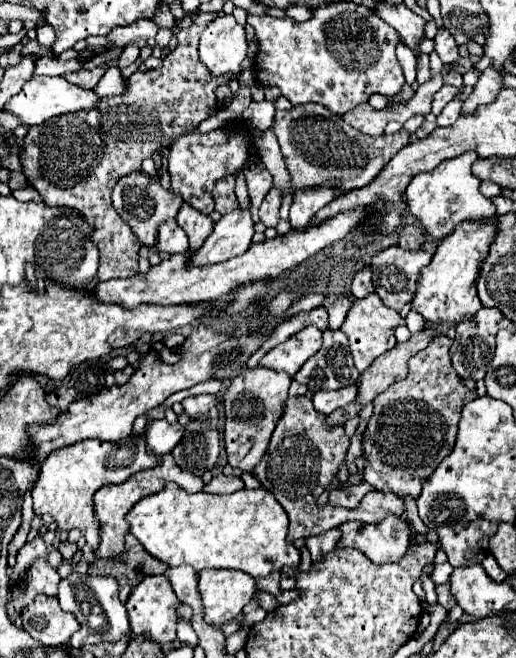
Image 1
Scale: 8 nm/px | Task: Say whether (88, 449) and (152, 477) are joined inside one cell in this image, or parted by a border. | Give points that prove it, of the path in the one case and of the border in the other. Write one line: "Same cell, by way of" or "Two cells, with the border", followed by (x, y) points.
Two cells, with the border (100, 541), (100, 524), (93, 508), (95, 492), (103, 486), (125, 482), (135, 472), (156, 466), (160, 463), (161, 457)

